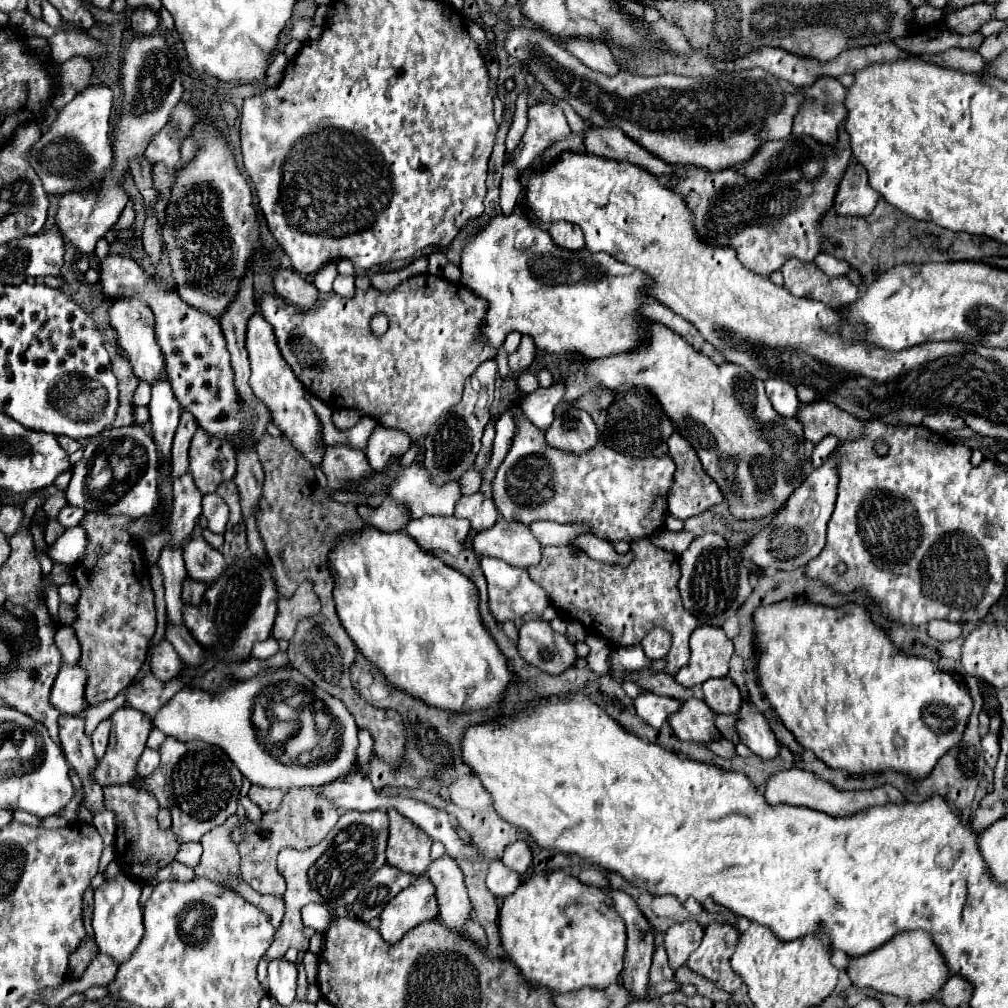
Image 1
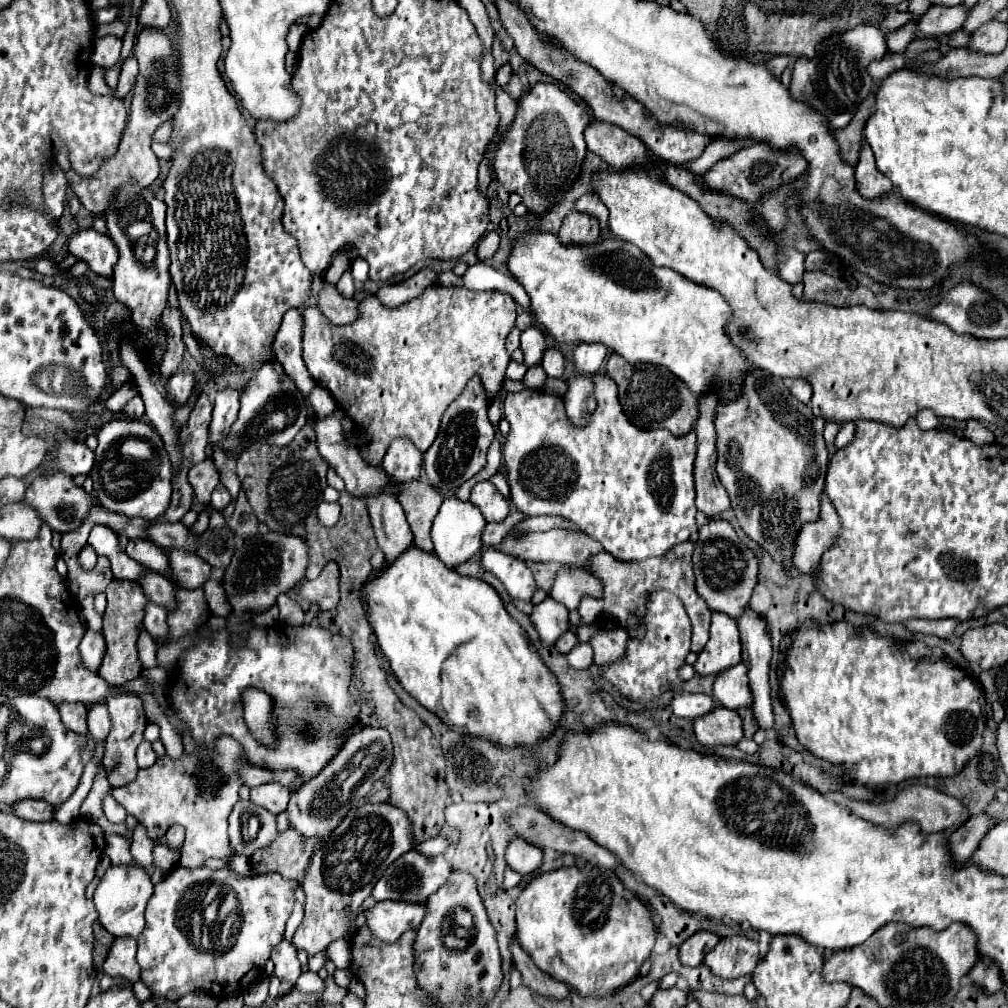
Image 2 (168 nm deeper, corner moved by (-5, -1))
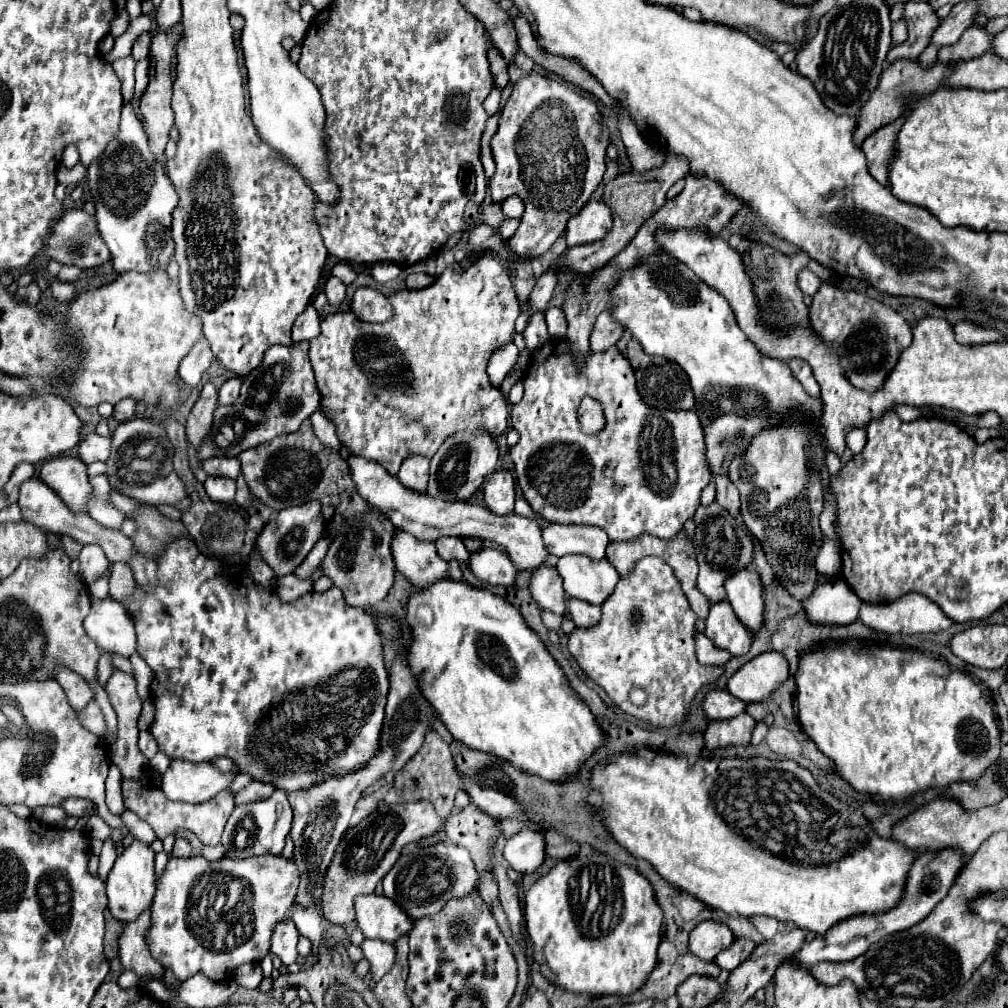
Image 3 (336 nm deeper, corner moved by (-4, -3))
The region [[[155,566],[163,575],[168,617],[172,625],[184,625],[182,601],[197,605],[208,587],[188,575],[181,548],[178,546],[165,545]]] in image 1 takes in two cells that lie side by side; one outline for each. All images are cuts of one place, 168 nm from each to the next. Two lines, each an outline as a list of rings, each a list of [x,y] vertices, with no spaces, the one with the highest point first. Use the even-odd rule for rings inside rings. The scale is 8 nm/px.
[[[165,545],[155,566],[162,572],[168,617],[174,626],[184,625],[181,612],[182,580],[188,575],[181,548]]]
[[[189,575],[185,576],[182,580],[182,601],[188,601],[192,604],[198,604],[200,597],[208,588],[205,583],[201,583],[199,580],[195,580]]]

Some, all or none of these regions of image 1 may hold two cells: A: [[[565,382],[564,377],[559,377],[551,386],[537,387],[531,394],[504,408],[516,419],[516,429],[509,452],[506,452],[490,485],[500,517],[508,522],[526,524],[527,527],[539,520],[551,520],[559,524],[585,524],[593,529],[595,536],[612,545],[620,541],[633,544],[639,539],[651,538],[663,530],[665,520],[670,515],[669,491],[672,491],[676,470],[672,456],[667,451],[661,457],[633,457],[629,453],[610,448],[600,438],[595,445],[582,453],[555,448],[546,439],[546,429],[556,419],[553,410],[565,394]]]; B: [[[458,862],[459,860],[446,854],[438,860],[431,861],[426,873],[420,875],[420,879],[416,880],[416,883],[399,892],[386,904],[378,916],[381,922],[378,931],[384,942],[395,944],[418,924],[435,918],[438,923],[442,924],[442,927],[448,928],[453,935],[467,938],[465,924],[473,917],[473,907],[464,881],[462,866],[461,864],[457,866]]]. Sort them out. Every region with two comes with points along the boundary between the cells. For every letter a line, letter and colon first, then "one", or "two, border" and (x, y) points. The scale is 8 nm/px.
A: two, border (516, 402), (525, 416), (545, 430)
B: two, border (425, 873), (433, 886), (433, 895), (436, 899), (437, 909), (436, 917)

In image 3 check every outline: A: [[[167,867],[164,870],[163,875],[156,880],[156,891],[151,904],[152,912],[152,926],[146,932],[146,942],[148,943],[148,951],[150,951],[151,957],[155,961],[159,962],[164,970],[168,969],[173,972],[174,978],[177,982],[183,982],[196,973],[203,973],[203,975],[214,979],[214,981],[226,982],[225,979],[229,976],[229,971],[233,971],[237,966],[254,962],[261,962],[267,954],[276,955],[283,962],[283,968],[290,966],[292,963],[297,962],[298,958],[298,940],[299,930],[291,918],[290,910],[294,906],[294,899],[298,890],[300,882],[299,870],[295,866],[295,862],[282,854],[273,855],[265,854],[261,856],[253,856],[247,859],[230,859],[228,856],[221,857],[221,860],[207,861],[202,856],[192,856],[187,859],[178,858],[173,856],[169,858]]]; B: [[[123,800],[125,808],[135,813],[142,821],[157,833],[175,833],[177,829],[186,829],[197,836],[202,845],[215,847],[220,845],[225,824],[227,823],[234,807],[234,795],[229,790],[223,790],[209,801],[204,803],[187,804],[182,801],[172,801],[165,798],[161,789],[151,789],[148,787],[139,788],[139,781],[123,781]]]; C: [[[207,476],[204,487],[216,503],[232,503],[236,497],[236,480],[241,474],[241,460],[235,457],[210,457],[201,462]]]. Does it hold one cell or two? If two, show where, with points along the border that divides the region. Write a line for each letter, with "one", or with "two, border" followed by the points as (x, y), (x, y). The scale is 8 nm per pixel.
A: two, border (289, 915), (278, 921), (272, 929), (269, 940), (270, 953)
B: one
C: two, border (208, 476), (226, 476), (235, 480)

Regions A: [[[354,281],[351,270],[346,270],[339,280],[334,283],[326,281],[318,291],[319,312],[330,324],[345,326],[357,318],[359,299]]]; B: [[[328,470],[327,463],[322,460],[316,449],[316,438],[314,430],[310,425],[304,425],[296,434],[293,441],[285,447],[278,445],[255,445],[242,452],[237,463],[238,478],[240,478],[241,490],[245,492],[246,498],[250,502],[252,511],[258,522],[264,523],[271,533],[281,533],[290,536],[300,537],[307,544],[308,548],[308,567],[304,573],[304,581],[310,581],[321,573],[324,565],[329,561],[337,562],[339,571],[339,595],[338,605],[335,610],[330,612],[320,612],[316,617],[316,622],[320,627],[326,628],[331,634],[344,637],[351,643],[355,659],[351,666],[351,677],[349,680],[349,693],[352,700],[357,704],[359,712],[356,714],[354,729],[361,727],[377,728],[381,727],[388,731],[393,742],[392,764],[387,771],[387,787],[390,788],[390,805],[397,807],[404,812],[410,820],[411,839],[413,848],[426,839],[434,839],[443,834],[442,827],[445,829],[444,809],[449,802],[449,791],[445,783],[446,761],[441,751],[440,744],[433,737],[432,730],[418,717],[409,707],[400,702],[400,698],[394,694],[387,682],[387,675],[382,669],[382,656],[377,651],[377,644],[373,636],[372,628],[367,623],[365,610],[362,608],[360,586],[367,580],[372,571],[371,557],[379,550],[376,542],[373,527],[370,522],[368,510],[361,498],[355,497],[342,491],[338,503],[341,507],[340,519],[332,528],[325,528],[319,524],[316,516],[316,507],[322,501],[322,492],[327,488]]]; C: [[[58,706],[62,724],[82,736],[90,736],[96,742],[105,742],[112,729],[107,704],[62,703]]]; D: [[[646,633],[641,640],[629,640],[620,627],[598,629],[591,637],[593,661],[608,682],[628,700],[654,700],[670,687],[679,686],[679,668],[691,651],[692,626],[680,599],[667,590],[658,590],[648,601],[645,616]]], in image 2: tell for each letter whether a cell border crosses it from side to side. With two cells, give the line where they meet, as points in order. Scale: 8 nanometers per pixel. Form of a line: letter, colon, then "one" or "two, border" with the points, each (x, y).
A: two, border (334, 283), (334, 286), (341, 294), (355, 297)
B: one
C: two, border (88, 707), (86, 727), (89, 735)
D: two, border (629, 640), (626, 644), (625, 656), (620, 661), (600, 668)

